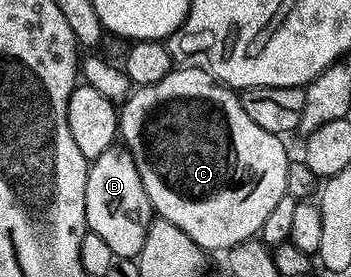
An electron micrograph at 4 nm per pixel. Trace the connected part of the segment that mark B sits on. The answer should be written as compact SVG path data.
M111 148L89 163L84 188L84 212L87 231L100 236L100 240L112 248L115 259L137 259L146 229L150 227L152 207L129 150Z

